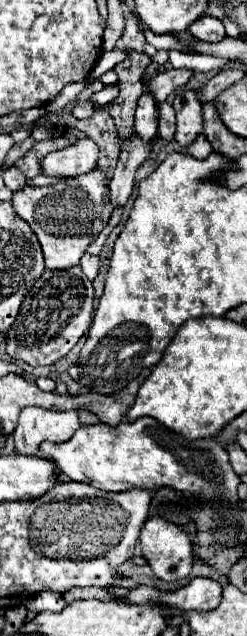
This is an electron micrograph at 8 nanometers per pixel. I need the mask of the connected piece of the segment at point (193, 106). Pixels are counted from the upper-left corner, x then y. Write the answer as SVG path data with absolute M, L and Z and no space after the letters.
M194 90L178 94L172 102L176 112L176 140L182 146L188 146L198 134L202 134L202 106L196 100Z

